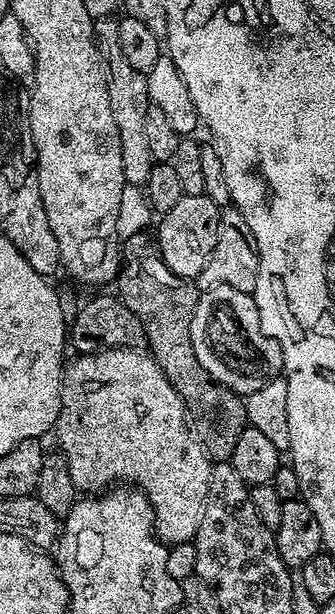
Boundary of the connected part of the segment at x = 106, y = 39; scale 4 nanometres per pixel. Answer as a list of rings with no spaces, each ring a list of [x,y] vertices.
[[[100,16],[94,20],[94,41],[104,65],[112,118],[116,121],[116,130],[120,134],[120,162],[124,162],[124,178],[127,184],[145,186],[156,163],[152,158],[152,150],[148,150],[148,141],[144,135],[144,117],[152,106],[148,98],[146,73],[135,70],[124,58],[124,53],[120,50],[120,26],[114,16]]]

